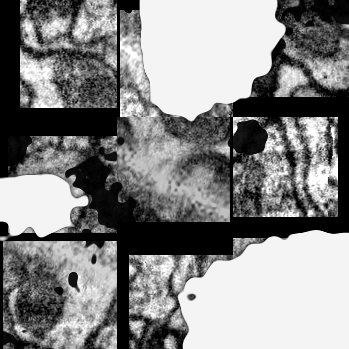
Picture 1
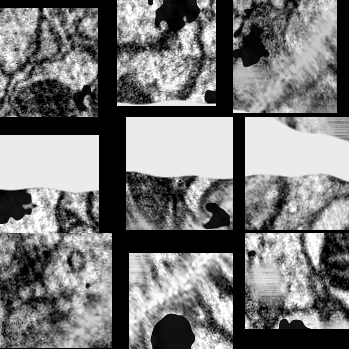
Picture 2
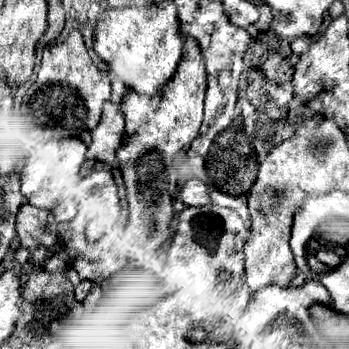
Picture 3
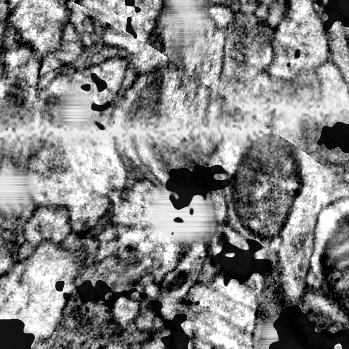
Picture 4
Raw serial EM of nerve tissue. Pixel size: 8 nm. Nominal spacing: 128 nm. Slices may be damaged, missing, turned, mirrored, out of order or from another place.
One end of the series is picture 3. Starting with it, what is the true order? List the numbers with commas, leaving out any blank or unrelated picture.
3, 2, 4, 1

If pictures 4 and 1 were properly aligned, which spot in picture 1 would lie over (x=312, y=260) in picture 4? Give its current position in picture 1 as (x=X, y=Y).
(x=183, y=215)

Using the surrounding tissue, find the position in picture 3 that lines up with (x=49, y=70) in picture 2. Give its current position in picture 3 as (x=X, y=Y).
(x=58, y=59)

